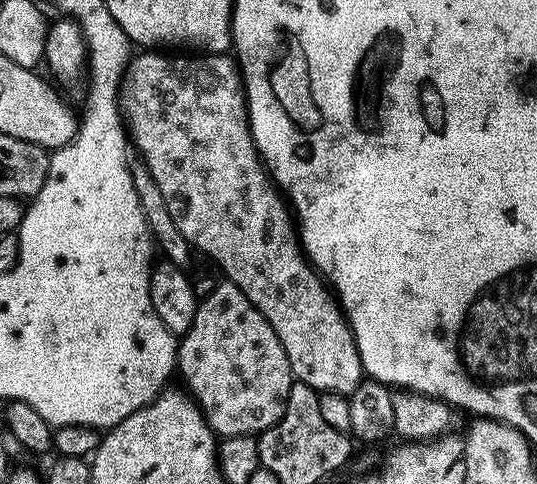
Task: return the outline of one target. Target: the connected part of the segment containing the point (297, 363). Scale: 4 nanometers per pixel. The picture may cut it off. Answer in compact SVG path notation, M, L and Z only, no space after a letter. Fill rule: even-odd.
M145 49L137 54L130 58L129 68L125 71L124 79L121 80L119 106L132 146L135 148L136 154L137 151L141 154L140 162L151 173L151 177L155 177L155 185L159 185L159 189L163 193L163 201L167 201L167 209L171 213L179 233L183 233L186 241L196 250L198 247L203 254L210 255L221 266L221 271L225 274L222 276L228 282L235 284L257 306L259 313L263 313L263 317L269 322L271 329L275 329L275 333L287 353L289 368L296 382L306 383L312 391L318 393L349 397L363 383L363 372L357 346L330 288L318 278L309 260L305 258L295 234L294 224L291 222L290 212L287 210L282 196L275 190L274 184L257 154L249 132L249 114L245 111L245 88L241 82L241 73L237 70L236 58L229 53L162 53L157 49Z

